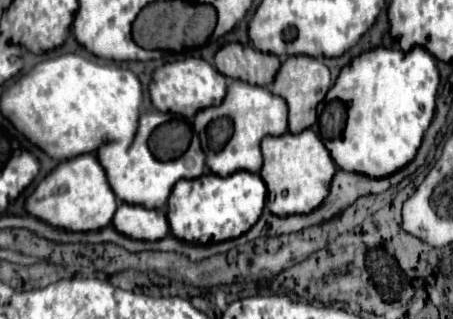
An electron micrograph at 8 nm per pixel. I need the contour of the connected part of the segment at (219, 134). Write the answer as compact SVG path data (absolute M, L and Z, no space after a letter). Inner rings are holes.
M232 81L224 101L218 107L208 107L196 115L194 129L202 141L202 149L206 151L206 165L212 173L222 177L228 177L236 171L256 173L262 167L262 137L284 135L288 131L288 107L284 99L272 95L264 87Z

